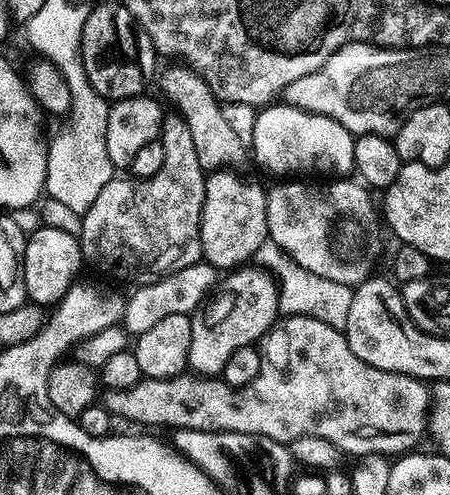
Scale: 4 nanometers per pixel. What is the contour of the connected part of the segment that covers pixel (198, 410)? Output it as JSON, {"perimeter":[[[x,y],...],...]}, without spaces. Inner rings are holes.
{"perimeter":[[[286,316],[278,319],[275,327],[265,333],[259,344],[259,351],[261,353],[259,374],[255,378],[255,382],[251,382],[245,388],[232,388],[231,386],[227,386],[224,380],[220,378],[200,378],[195,374],[182,374],[175,378],[163,378],[162,380],[147,380],[143,378],[140,383],[129,388],[127,391],[106,391],[103,396],[103,403],[105,407],[113,413],[114,417],[121,419],[122,416],[123,419],[130,420],[133,424],[150,424],[153,428],[169,428],[168,430],[190,428],[191,430],[199,430],[200,432],[255,434],[263,438],[278,440],[278,442],[286,446],[295,438],[303,438],[304,436],[327,438],[327,442],[335,442],[335,446],[340,448],[342,453],[349,455],[350,452],[353,458],[360,458],[362,456],[396,458],[402,454],[412,453],[414,449],[420,445],[417,443],[419,443],[424,436],[426,439],[429,416],[431,413],[431,392],[427,387],[426,381],[416,380],[413,376],[404,376],[398,372],[379,370],[375,366],[363,362],[363,358],[358,358],[351,350],[351,346],[347,342],[347,338],[342,329],[327,326],[327,322],[319,322],[319,318],[311,318],[310,316]]]}

